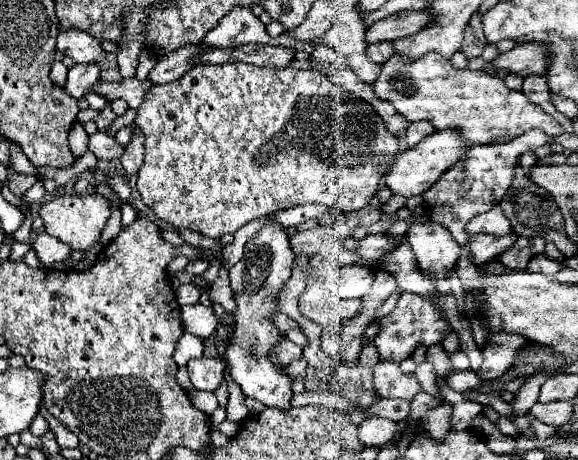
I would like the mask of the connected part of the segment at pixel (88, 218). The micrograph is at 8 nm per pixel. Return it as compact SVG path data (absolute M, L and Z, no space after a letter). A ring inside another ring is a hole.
M56 195L40 205L40 217L44 219L46 233L67 243L74 251L85 251L100 239L100 231L110 217L110 201L102 195Z

